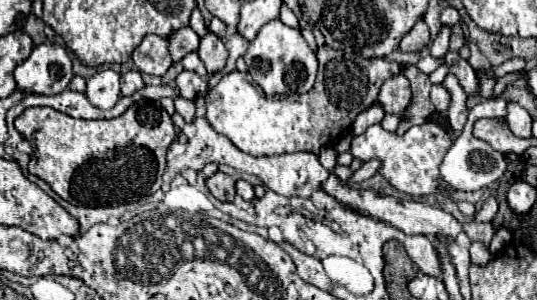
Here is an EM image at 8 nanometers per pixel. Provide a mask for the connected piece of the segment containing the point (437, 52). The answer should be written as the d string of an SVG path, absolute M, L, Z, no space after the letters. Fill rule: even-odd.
M442 25L437 38L433 41L430 47L430 54L434 58L443 58L449 48L449 40L451 36L451 30L449 27Z

